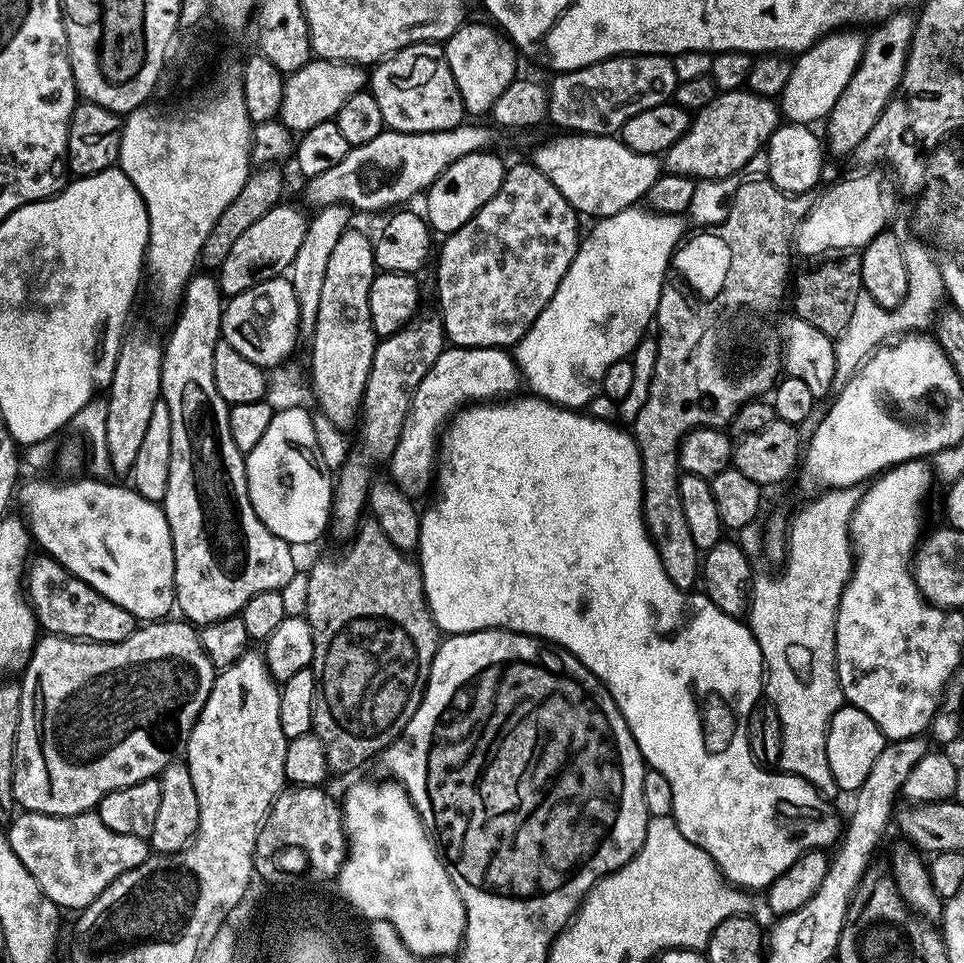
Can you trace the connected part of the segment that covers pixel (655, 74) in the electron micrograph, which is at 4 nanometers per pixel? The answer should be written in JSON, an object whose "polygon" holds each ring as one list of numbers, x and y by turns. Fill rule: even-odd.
{"polygon":[[654,52,609,56,593,64,582,66,578,70,557,72,551,77,552,84,548,89,548,120,556,123,560,130,585,136,610,136,619,133,621,126,634,114,642,114,642,110,650,110,650,106,667,104,676,95,678,83,674,74,674,66,667,55]]}

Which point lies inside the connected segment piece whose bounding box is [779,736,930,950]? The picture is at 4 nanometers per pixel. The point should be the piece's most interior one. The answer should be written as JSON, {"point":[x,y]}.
{"point":[825,913]}

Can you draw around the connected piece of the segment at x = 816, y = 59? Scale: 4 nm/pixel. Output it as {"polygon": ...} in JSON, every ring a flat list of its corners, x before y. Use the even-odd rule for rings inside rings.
{"polygon":[[829,31,817,44,795,57,790,82,786,82,784,95,778,100,778,107,787,123,812,126,815,120,823,121,830,110,834,110,834,102,838,102,842,90,846,90,846,82,854,78,854,70,864,53,865,37,856,32,859,31]]}

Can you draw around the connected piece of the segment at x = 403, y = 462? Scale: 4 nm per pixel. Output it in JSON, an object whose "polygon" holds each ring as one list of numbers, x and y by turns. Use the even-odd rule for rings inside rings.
{"polygon":[[445,347,444,353,430,366,426,378,418,382,418,390,414,390,414,398,410,402,410,410,406,414,406,422,402,426,402,438,398,438,398,446,394,446,394,454,386,461,387,475,402,494,413,498,424,496,434,484,434,473,438,467,438,441,442,429,448,421,465,406,477,402,492,402,497,398,508,398,513,395,516,387,521,387,522,377,511,351,503,348,458,348]]}

